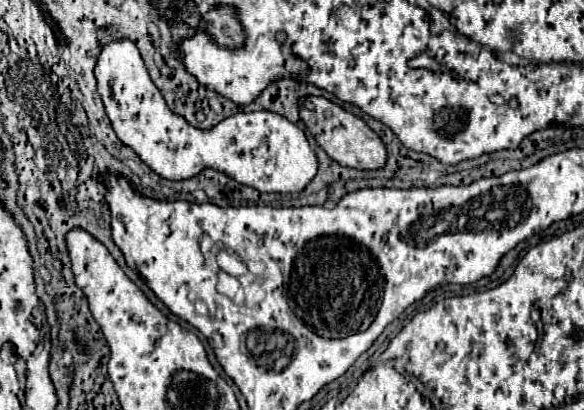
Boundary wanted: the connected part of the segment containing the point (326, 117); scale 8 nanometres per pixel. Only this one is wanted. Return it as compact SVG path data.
M302 98L300 102L300 118L306 128L312 132L316 142L326 150L326 154L336 160L340 166L356 168L356 170L380 170L386 166L388 150L380 136L358 116L342 110L338 104L332 104L326 98Z

